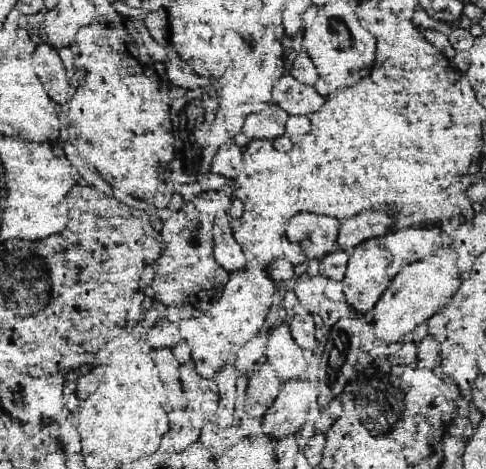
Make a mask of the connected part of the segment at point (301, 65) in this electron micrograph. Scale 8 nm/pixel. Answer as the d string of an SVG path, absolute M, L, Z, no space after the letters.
M299 52L293 66L291 66L291 76L297 78L303 84L313 84L317 80L317 68L313 66L311 58L305 52Z

